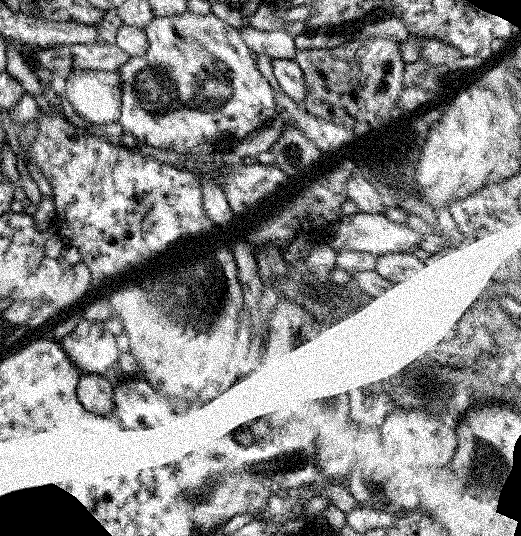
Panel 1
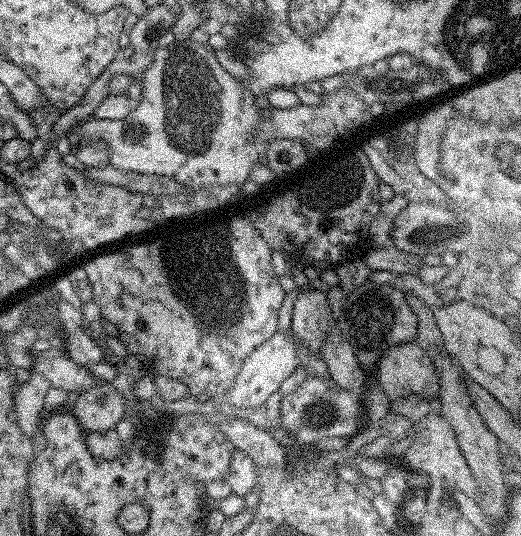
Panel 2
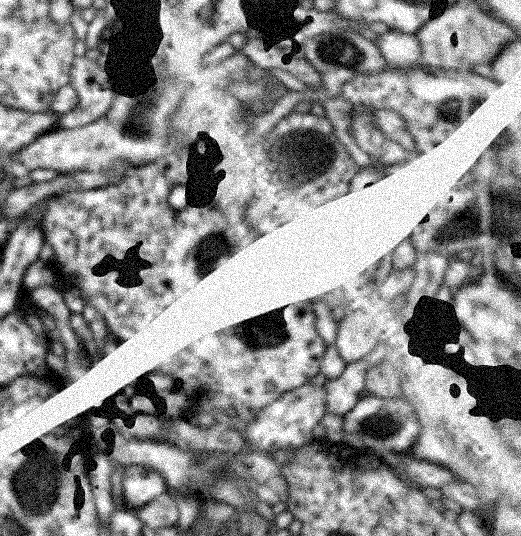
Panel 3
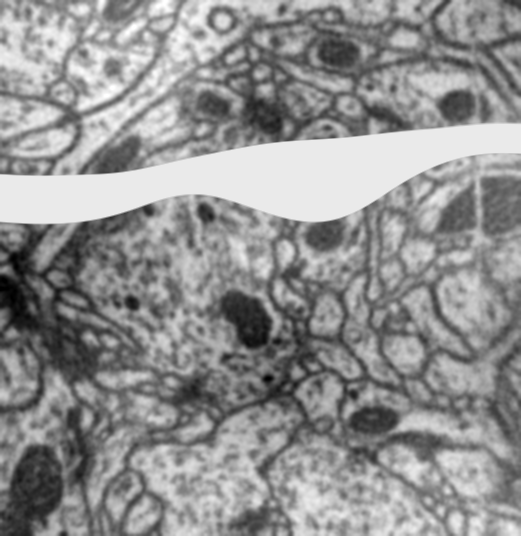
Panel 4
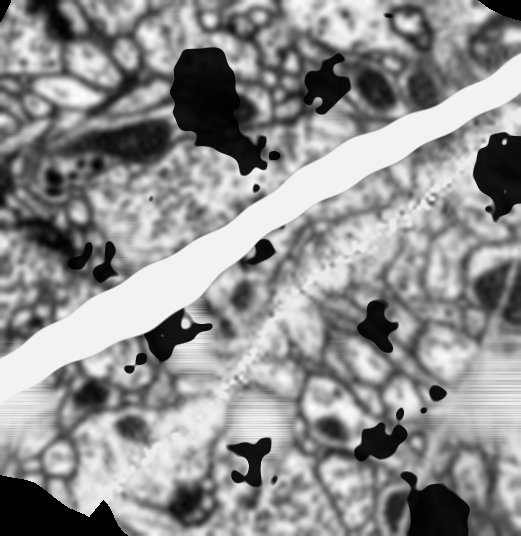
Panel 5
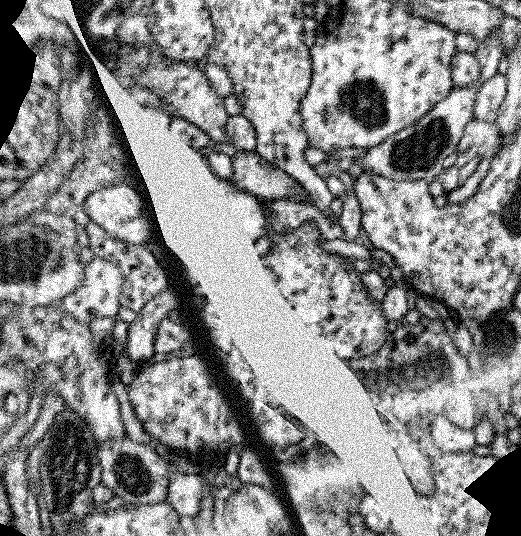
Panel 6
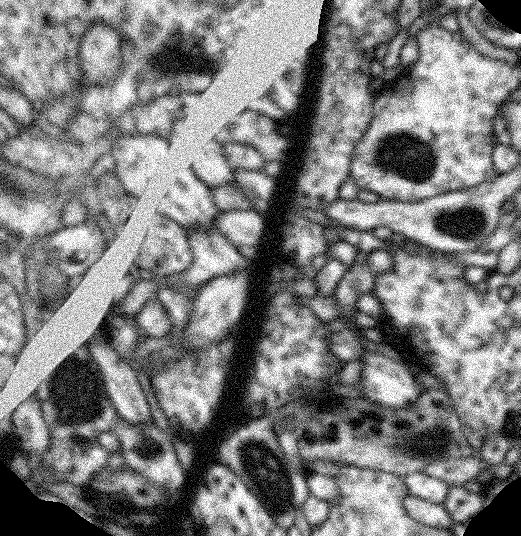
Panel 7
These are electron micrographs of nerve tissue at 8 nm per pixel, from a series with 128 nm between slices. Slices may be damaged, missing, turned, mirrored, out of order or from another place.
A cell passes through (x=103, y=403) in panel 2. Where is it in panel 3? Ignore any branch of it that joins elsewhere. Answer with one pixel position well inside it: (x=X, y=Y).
(x=143, y=483)

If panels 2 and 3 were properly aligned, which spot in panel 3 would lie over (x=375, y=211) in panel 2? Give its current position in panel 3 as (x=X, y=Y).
(x=356, y=179)

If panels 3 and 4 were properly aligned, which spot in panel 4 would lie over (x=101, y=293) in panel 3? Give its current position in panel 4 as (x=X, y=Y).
(x=108, y=325)

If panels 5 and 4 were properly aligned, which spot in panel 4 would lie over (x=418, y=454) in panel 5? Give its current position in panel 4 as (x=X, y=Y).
(x=468, y=408)

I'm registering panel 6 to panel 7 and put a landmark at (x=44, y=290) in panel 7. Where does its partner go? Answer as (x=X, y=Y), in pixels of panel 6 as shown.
(x=58, y=360)

